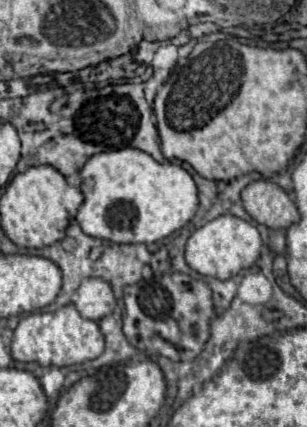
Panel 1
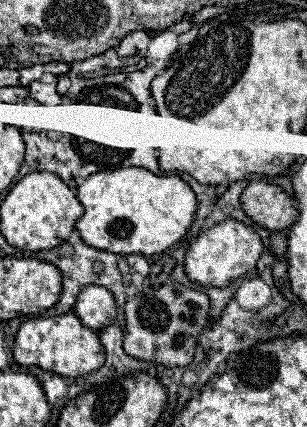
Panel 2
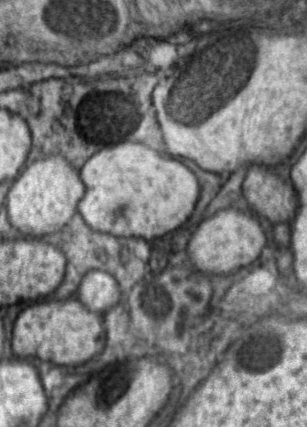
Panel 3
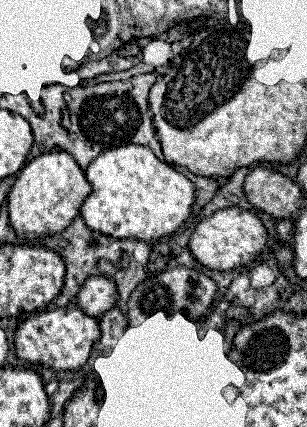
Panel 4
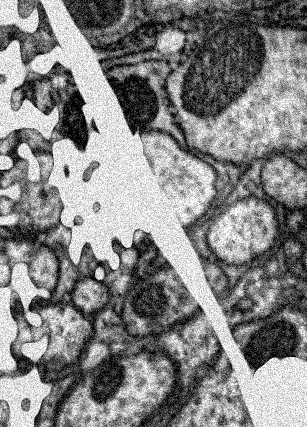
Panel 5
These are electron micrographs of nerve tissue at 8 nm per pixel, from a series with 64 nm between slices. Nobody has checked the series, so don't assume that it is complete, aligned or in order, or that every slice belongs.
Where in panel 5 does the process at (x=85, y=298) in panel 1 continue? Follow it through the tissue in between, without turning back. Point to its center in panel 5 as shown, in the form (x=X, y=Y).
(x=90, y=295)

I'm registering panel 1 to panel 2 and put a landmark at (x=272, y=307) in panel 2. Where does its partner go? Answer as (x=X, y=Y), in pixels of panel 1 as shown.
(x=275, y=299)

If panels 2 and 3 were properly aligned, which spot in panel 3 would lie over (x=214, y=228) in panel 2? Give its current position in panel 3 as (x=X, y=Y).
(x=215, y=218)

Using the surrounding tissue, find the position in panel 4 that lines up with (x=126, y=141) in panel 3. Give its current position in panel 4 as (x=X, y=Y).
(x=128, y=146)

